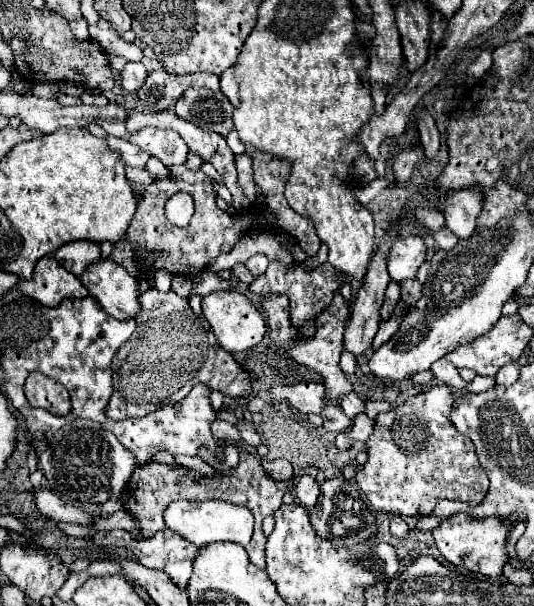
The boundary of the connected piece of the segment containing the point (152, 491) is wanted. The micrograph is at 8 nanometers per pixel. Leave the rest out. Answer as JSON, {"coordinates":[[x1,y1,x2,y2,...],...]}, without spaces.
{"coordinates":[[245,450,239,452,239,466,235,468,235,472,231,476,201,476,197,472,183,472,183,470,173,470,165,464,157,462,147,462,138,466,131,476,131,480,127,482,123,494,121,494,121,502,125,506,125,510,139,522,141,534,143,538,151,538,155,532,165,528,165,520,163,520,163,510,173,502,173,500,211,500,211,498,219,498,225,502,233,502,233,504,243,504,247,506,253,516,255,516,255,538,251,538,249,546,245,548,251,562,259,568,265,570,265,534,261,530,261,520,265,516,271,516,279,506,281,506,281,498,287,492,289,482,277,482,269,476,265,476,263,466,259,462,259,456,251,456]]}

